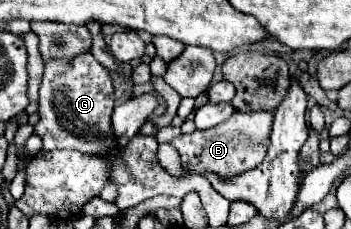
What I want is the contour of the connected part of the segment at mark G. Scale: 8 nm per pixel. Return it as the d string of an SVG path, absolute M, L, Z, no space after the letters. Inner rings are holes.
M90 53L74 61L46 61L38 101L42 119L36 123L36 133L44 141L42 151L78 149L82 153L102 153L114 145L110 125L114 93L110 73Z

